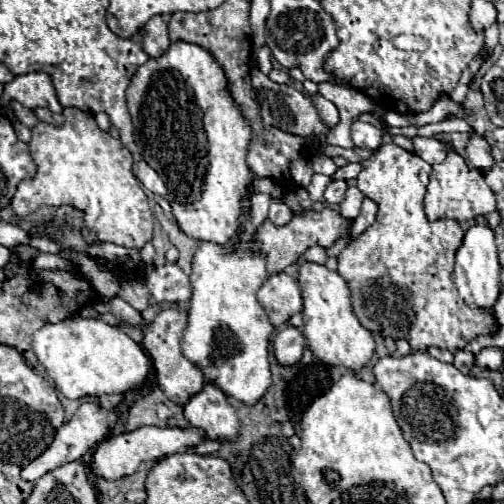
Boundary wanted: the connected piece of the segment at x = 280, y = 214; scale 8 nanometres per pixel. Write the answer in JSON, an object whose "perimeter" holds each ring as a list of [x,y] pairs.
{"perimeter":[[[271,200],[269,220],[271,220],[275,226],[285,226],[291,218],[293,218],[293,214],[291,214],[291,210],[283,204],[283,200]]]}

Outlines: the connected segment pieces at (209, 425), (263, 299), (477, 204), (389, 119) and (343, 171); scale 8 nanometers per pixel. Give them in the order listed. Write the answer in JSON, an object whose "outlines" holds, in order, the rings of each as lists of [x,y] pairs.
{"outlines":[[[[211,382],[197,392],[185,410],[185,418],[193,428],[201,428],[207,440],[235,440],[239,436],[239,418],[233,406],[227,402],[227,396],[217,390]]],[[[285,272],[273,274],[259,290],[257,300],[265,308],[273,326],[289,322],[289,318],[303,310],[299,284]]],[[[449,152],[447,158],[441,164],[433,166],[431,182],[427,184],[427,194],[425,194],[425,216],[429,222],[441,220],[441,218],[453,218],[457,222],[467,222],[477,216],[485,216],[495,210],[495,196],[491,188],[485,184],[483,174],[469,168],[465,158],[459,156],[457,152]]],[[[393,110],[385,112],[385,114],[381,116],[381,120],[385,120],[387,126],[391,126],[391,128],[405,128],[405,126],[409,126],[409,118],[407,118],[407,116],[401,116],[401,114],[393,112]]],[[[347,164],[347,166],[343,166],[343,168],[339,168],[339,170],[335,172],[333,180],[337,180],[337,178],[343,178],[343,180],[357,178],[357,174],[359,174],[361,170],[363,170],[363,166],[361,166],[361,164]]]]}

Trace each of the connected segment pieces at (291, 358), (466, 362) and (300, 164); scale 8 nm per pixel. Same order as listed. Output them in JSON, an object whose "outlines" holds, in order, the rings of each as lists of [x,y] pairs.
{"outlines":[[[[285,326],[275,336],[275,342],[273,342],[275,358],[283,366],[291,366],[291,364],[299,362],[301,354],[303,354],[303,348],[305,348],[305,338],[303,338],[301,330],[295,328],[295,326]]],[[[457,350],[455,352],[455,362],[453,366],[457,370],[461,370],[463,374],[471,374],[471,368],[473,368],[473,354],[471,352],[465,352],[465,350]]],[[[298,158],[291,163],[291,177],[297,185],[307,188],[314,174],[311,164],[306,158]]]]}

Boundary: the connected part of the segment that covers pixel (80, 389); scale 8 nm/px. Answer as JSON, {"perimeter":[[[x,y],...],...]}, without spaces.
{"perimeter":[[[71,316],[57,324],[43,326],[33,336],[31,346],[39,364],[55,382],[57,390],[71,400],[85,396],[125,394],[129,390],[141,388],[151,368],[151,358],[121,328],[93,318],[85,320]]]}

